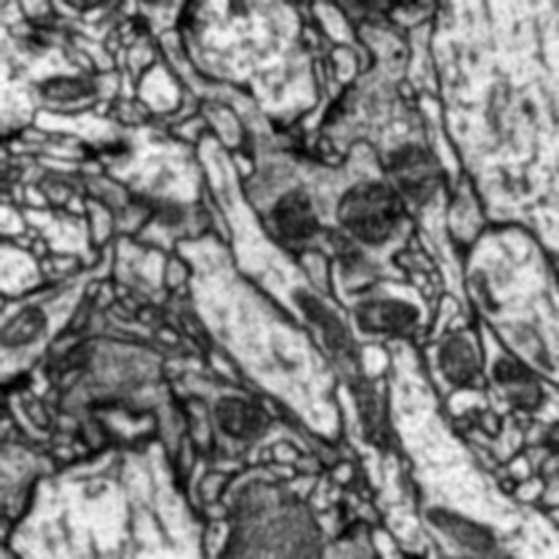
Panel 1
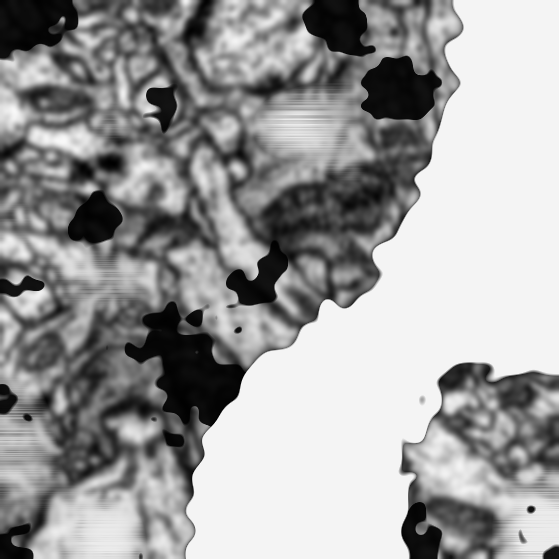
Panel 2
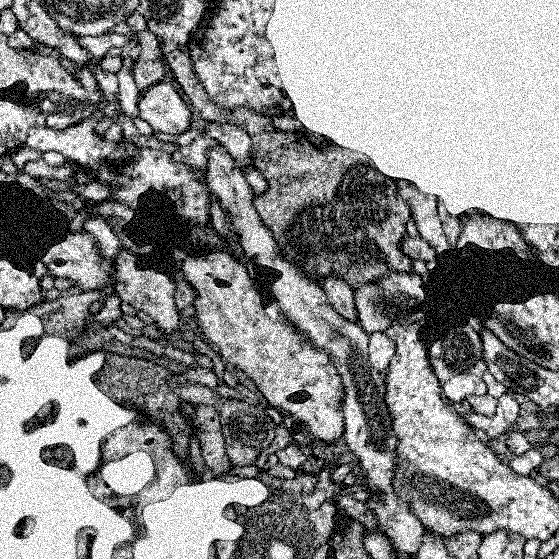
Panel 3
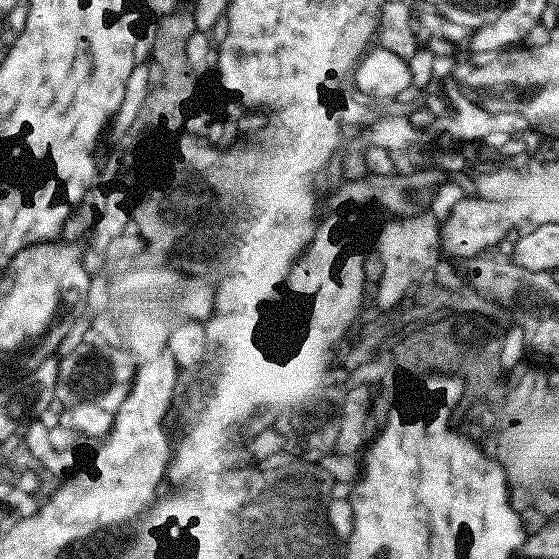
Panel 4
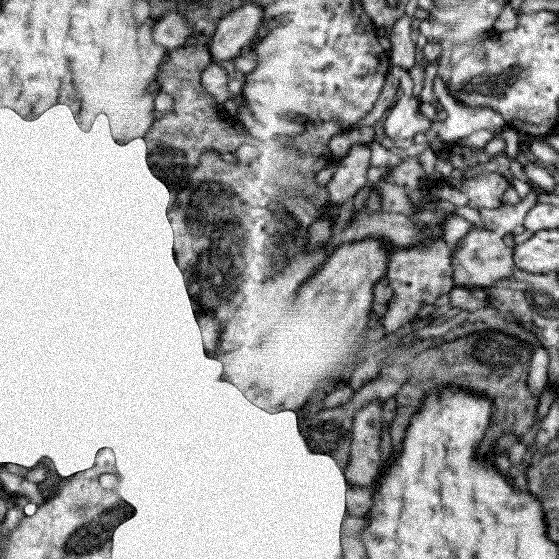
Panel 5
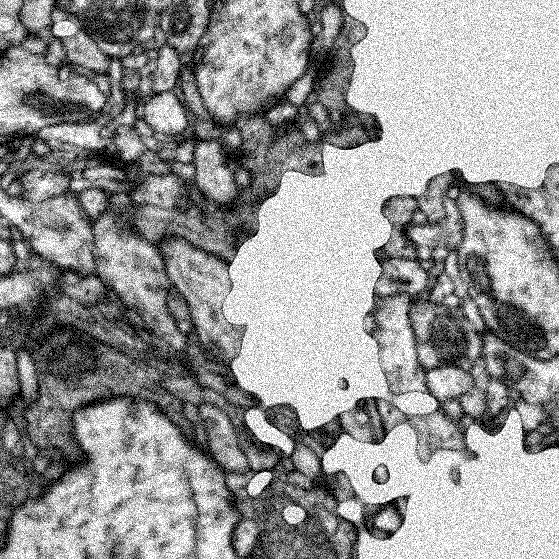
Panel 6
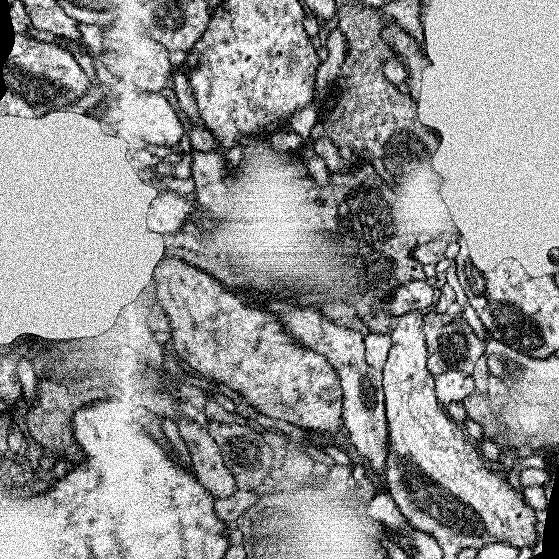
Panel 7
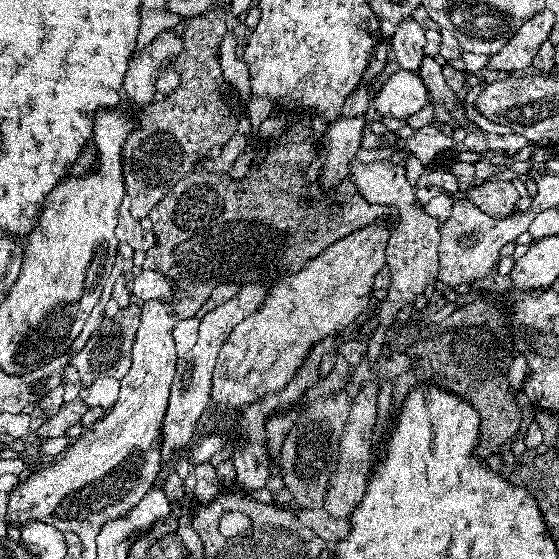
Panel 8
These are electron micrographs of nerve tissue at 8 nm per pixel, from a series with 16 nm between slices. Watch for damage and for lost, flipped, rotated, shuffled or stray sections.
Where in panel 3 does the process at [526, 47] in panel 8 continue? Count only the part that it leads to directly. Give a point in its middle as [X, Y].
[32, 20]

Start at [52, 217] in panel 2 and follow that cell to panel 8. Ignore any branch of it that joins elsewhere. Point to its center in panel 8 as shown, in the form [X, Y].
[497, 198]

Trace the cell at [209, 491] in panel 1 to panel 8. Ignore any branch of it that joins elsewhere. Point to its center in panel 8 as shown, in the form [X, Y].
[332, 530]

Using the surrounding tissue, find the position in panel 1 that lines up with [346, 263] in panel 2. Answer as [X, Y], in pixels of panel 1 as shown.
[358, 270]

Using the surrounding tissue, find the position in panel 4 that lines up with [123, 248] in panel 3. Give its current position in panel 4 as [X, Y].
[428, 213]

